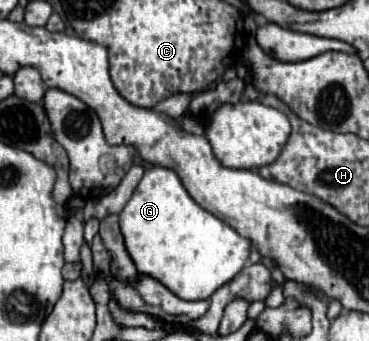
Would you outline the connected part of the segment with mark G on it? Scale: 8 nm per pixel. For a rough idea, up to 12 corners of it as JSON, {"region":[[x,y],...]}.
{"region":[[165,167],[119,225],[137,271],[187,301],[243,269],[251,241]]}

